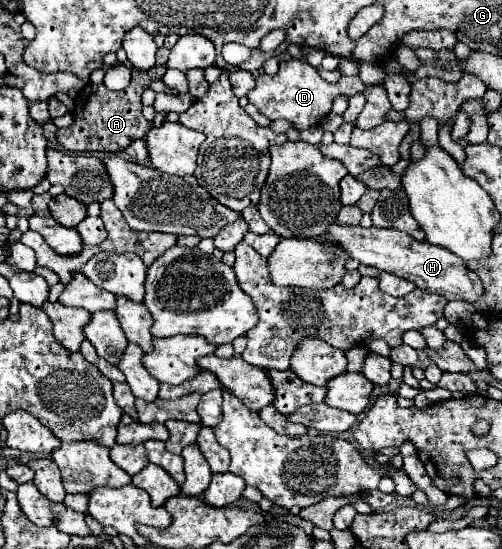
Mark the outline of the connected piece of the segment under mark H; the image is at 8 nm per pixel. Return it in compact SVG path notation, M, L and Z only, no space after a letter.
M335 221L333 227L329 227L329 231L325 233L325 239L339 243L349 253L349 257L359 259L365 265L373 265L381 271L395 273L403 279L409 279L419 289L423 289L427 293L437 293L437 295L445 297L447 301L477 303L485 295L483 281L479 279L477 273L467 269L467 263L461 261L461 257L453 255L445 247L433 247L427 241L417 241L417 239L405 235L403 231L377 229L377 227L363 229L359 225L357 227L341 227Z

